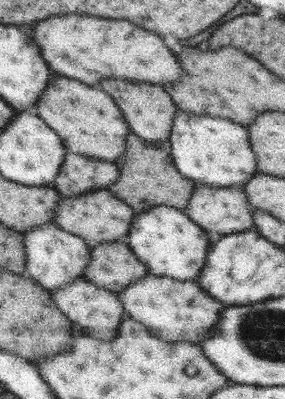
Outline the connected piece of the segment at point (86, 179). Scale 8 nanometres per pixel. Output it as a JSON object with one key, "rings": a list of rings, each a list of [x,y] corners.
{"rings":[[[66,151],[61,169],[56,175],[53,186],[61,196],[80,196],[85,192],[108,189],[120,178],[120,175],[115,163]]]}

